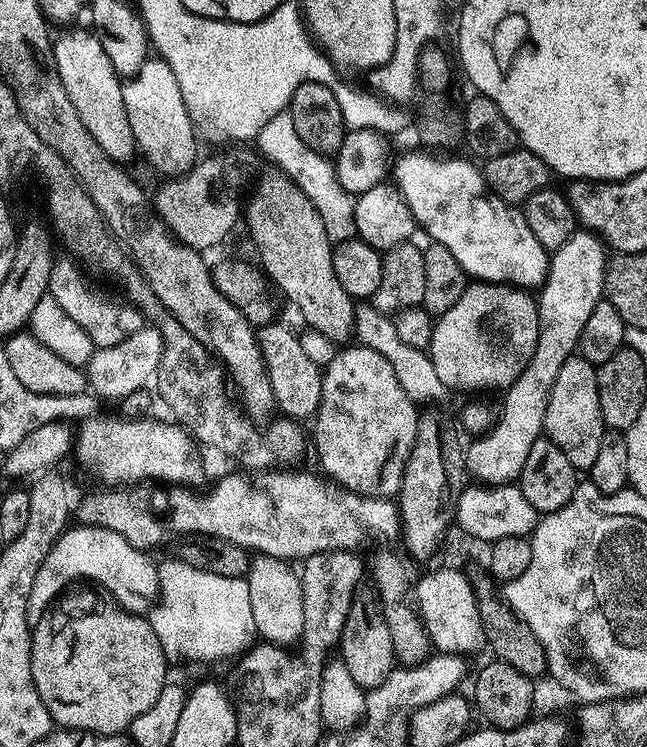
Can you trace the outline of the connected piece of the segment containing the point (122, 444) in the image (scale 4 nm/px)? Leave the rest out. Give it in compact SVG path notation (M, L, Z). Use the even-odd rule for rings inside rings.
M123 414L88 416L81 422L80 432L78 428L75 433L74 456L112 486L128 486L124 484L135 480L160 480L156 482L204 490L230 475L230 457L222 450L203 439L195 440L183 423L152 419L129 419Z

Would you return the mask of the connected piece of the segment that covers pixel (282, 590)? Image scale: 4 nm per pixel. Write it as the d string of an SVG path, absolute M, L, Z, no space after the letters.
M257 555L252 561L252 566L246 576L248 585L250 586L250 606L254 612L254 622L256 623L256 631L265 641L271 642L279 646L292 646L296 639L301 639L302 633L305 631L306 624L296 620L303 612L306 612L306 593L301 584L301 577L298 575L297 569L287 559L273 559L268 555Z

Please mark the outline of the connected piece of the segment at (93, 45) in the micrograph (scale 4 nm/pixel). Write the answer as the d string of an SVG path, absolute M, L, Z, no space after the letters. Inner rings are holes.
M68 32L61 40L55 41L56 69L62 78L62 86L66 86L66 94L70 94L70 102L74 102L74 110L78 110L78 118L82 118L82 124L86 126L86 130L90 130L94 142L98 142L98 146L102 146L102 150L106 150L110 159L124 166L127 165L127 160L138 156L136 132L132 129L124 105L124 84L121 77L117 76L114 62L110 58L110 54L106 54L99 35L88 32Z

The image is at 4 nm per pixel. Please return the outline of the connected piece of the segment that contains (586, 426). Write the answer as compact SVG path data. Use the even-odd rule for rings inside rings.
M573 358L562 362L558 378L555 379L552 392L548 396L547 412L544 415L544 432L549 440L564 452L564 456L568 455L568 451L576 444L588 444L588 436L592 436L592 440L596 440L596 451L599 451L601 438L604 436L605 432L596 432L596 428L606 428L606 425L601 414L596 374L596 364L593 360Z

